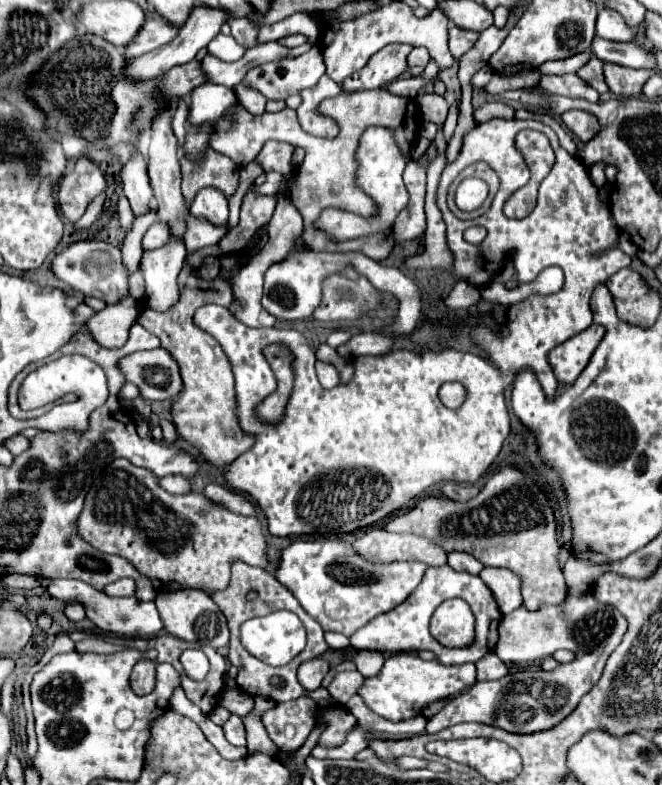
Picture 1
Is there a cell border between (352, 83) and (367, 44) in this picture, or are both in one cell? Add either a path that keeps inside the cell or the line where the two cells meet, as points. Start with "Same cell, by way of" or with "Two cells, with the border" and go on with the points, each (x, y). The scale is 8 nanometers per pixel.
Two cells, with the border (341, 85), (346, 78), (355, 74), (358, 70), (362, 70), (370, 61), (370, 58), (378, 53), (378, 50), (395, 43)

